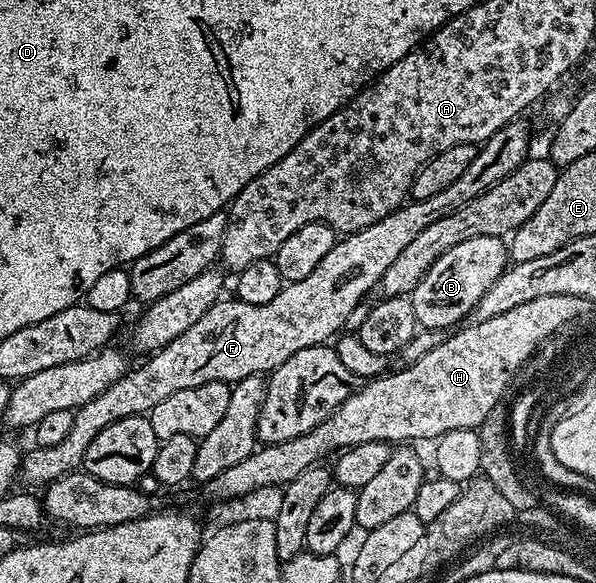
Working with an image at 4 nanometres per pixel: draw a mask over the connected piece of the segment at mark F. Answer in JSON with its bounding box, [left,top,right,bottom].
[21,121,531,489]

